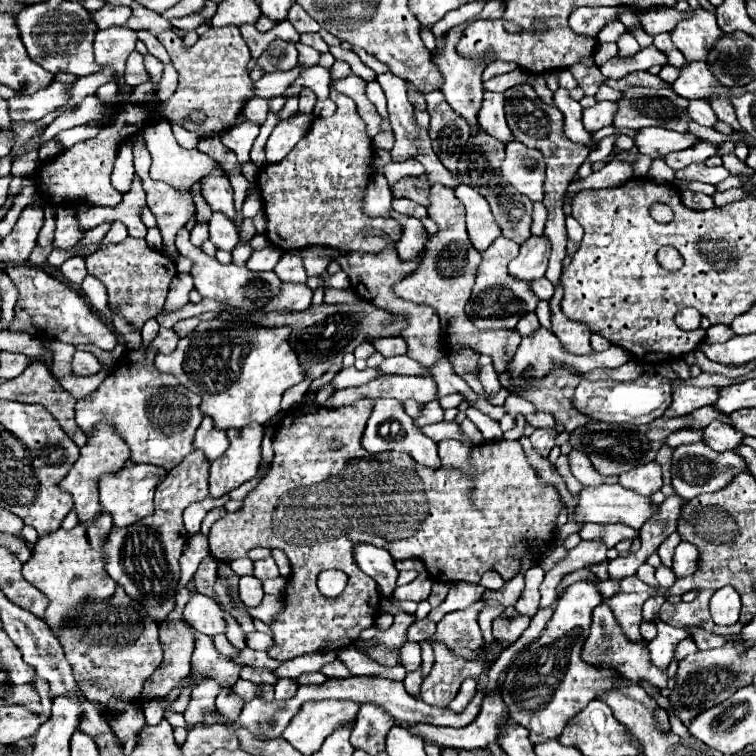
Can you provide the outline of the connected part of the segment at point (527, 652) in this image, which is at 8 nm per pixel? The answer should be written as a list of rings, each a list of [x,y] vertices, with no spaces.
[[[571,584],[559,598],[543,634],[527,648],[517,652],[503,676],[501,698],[509,708],[511,720],[523,724],[529,730],[533,744],[539,740],[557,738],[559,732],[563,732],[567,720],[575,716],[577,710],[585,708],[589,700],[595,698],[595,692],[599,692],[599,688],[605,684],[603,676],[607,676],[607,670],[599,670],[581,660],[581,650],[589,636],[593,608],[601,602],[603,598],[595,584]]]

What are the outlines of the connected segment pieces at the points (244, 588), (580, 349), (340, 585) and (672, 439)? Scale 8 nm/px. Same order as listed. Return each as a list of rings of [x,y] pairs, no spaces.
[[[245,576],[239,582],[239,596],[249,608],[257,608],[263,600],[263,590],[261,590],[261,580],[255,576]]]
[[[559,286],[551,298],[551,332],[559,338],[559,342],[563,344],[563,348],[567,348],[567,352],[573,352],[573,354],[589,354],[591,352],[591,344],[589,344],[590,337],[592,335],[589,330],[589,326],[581,324],[581,322],[575,322],[575,320],[569,320],[561,308],[559,308],[559,302],[561,302],[561,294],[563,294],[563,288]]]
[[[325,570],[319,576],[319,592],[327,598],[335,598],[343,592],[343,588],[347,586],[347,574],[339,572],[339,570]]]
[[[677,430],[665,440],[665,446],[677,448],[679,444],[689,444],[689,442],[699,442],[699,440],[701,440],[701,432],[697,430]]]

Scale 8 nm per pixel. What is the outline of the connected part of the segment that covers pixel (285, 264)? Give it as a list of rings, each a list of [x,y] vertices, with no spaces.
[[[299,252],[283,254],[281,260],[275,266],[275,272],[283,282],[295,282],[295,284],[301,282],[301,284],[305,284],[307,278],[309,278],[307,272],[305,272],[305,266],[303,266],[303,260],[301,260]]]

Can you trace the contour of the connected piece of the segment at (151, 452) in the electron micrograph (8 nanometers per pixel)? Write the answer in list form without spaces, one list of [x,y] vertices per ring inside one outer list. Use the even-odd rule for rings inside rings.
[[[161,328],[149,348],[141,346],[139,350],[127,352],[127,356],[115,366],[115,370],[111,370],[97,392],[85,400],[77,400],[75,420],[85,436],[91,436],[93,426],[105,420],[129,446],[131,462],[163,466],[167,472],[193,452],[191,436],[203,420],[199,412],[199,396],[187,392],[187,388],[179,388],[179,382],[173,376],[163,376],[153,366],[153,356],[157,352],[173,352],[177,340],[179,338],[173,330]]]

